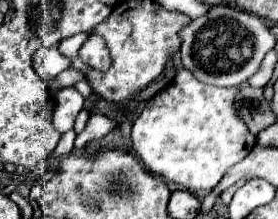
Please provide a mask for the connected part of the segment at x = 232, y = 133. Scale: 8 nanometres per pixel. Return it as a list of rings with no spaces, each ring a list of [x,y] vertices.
[[[182,69],[134,119],[134,151],[142,159],[146,171],[194,191],[214,189],[224,173],[234,163],[242,161],[256,145],[256,137],[248,131],[246,123],[238,119],[234,107],[236,95],[238,87],[212,87]]]

